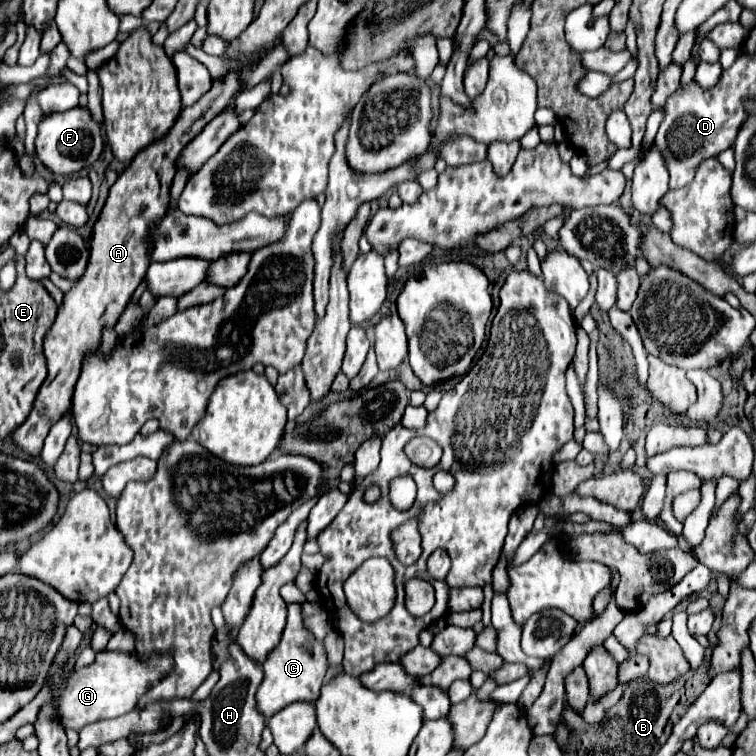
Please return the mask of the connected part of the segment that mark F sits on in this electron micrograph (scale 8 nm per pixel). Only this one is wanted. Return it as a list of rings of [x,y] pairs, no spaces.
[[[74,107],[64,113],[46,115],[38,127],[36,137],[36,153],[40,161],[58,175],[70,175],[74,171],[80,171],[84,167],[90,167],[96,163],[100,153],[104,151],[104,139],[102,139],[102,123],[94,121],[88,107]]]

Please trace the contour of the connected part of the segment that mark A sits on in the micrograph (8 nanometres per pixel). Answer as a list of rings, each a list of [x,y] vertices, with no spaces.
[[[240,71],[228,73],[222,81],[212,81],[212,89],[198,103],[182,109],[170,133],[140,151],[112,185],[106,205],[94,225],[88,267],[80,281],[64,295],[64,303],[58,309],[56,321],[46,335],[44,355],[48,361],[48,377],[38,391],[28,419],[12,433],[14,443],[26,453],[38,455],[42,449],[42,439],[46,439],[46,431],[50,431],[50,427],[66,411],[70,411],[70,393],[74,393],[74,383],[78,381],[78,371],[82,371],[82,359],[86,357],[86,351],[102,343],[102,331],[116,325],[134,289],[142,283],[142,277],[150,265],[146,231],[166,213],[170,185],[174,179],[174,163],[180,151],[228,105],[238,89]]]

